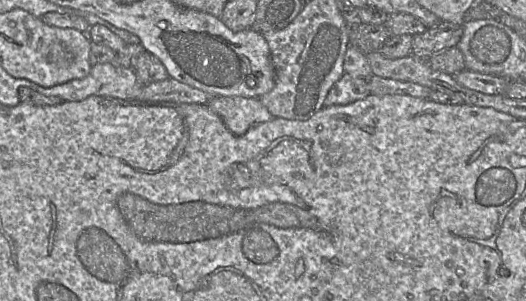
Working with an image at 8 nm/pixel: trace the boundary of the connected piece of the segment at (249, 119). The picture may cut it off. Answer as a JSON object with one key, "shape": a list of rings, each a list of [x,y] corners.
{"shape":[[[219,96],[212,98],[206,105],[236,136],[242,136],[253,126],[274,119],[258,98]]]}

